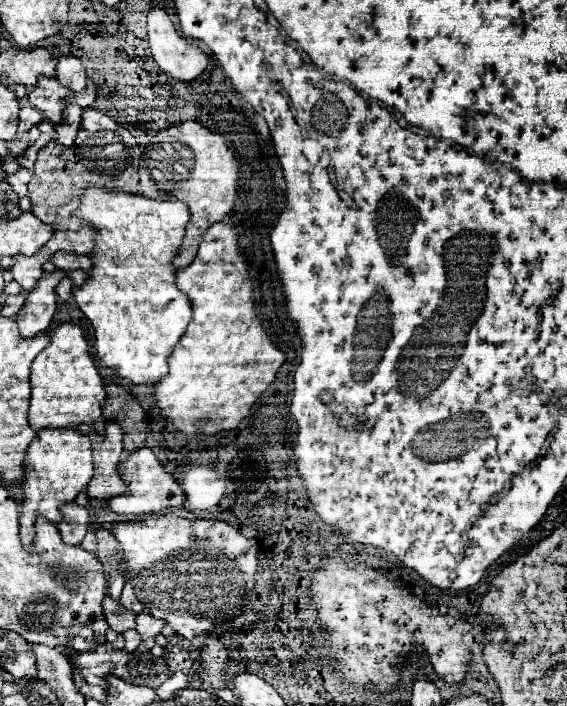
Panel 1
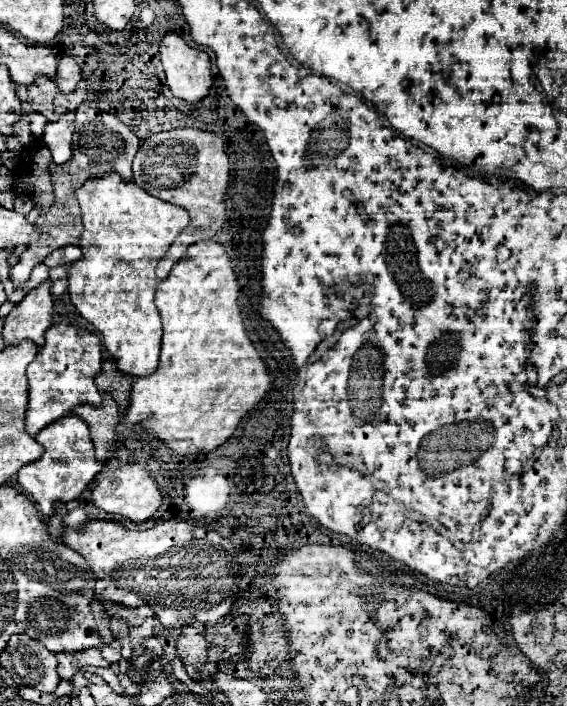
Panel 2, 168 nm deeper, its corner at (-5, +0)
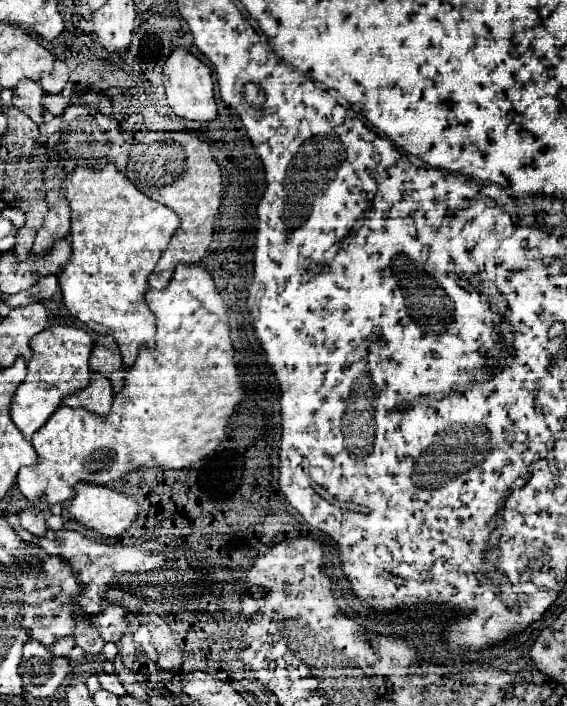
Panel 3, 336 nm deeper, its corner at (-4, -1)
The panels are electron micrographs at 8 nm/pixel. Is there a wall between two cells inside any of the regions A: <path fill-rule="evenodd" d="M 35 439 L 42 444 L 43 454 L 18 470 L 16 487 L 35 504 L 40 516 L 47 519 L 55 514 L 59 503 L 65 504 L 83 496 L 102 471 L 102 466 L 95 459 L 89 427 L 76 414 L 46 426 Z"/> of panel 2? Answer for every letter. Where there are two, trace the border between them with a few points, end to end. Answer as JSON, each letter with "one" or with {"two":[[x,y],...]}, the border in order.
{"A":"one"}

